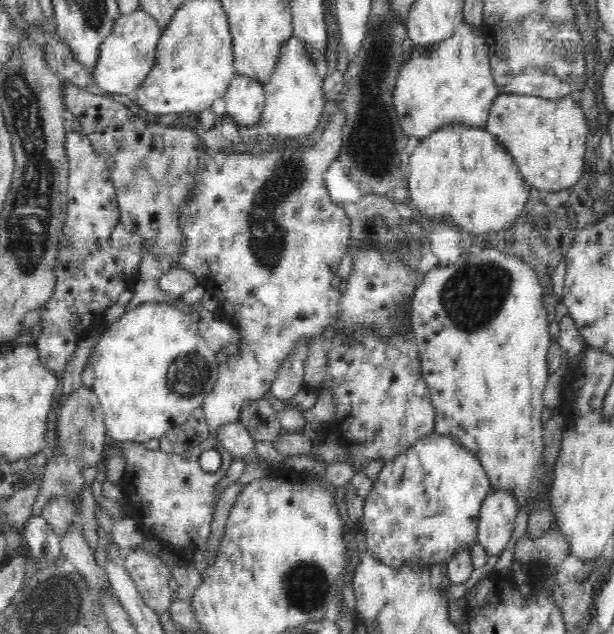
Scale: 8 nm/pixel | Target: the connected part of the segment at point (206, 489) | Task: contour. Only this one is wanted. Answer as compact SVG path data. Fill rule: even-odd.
M212 435L183 454L165 453L161 449L149 450L143 443L125 440L117 442L117 447L123 451L126 462L127 481L122 483L125 502L132 506L143 531L165 544L176 556L178 564L198 562L198 570L203 575L205 568L213 564L216 556L215 551L207 549L207 540L211 534L211 522L217 504L215 500L218 500L217 484L220 484L235 456ZM212 448L221 452L223 464L217 472L203 472L199 455Z

